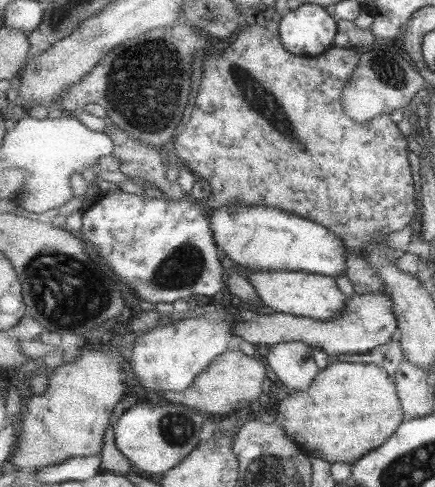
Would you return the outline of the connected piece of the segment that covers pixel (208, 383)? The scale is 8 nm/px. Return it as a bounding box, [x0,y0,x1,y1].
[178,348,266,419]

